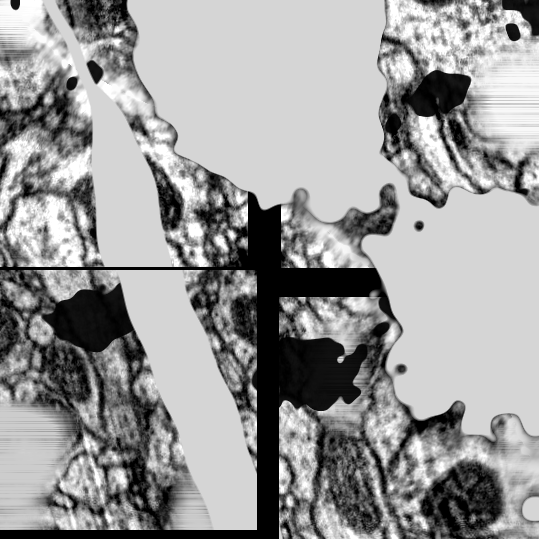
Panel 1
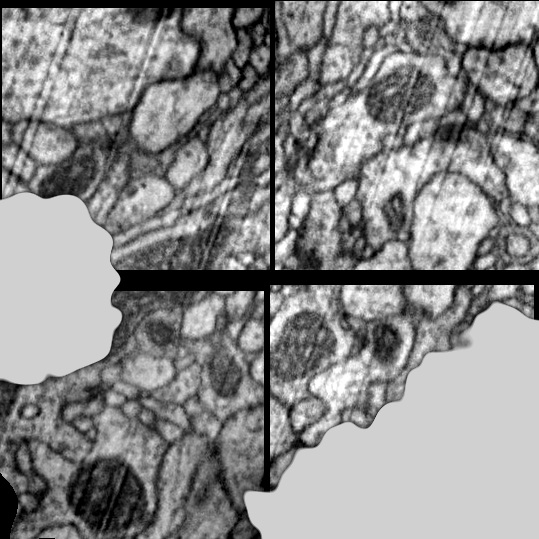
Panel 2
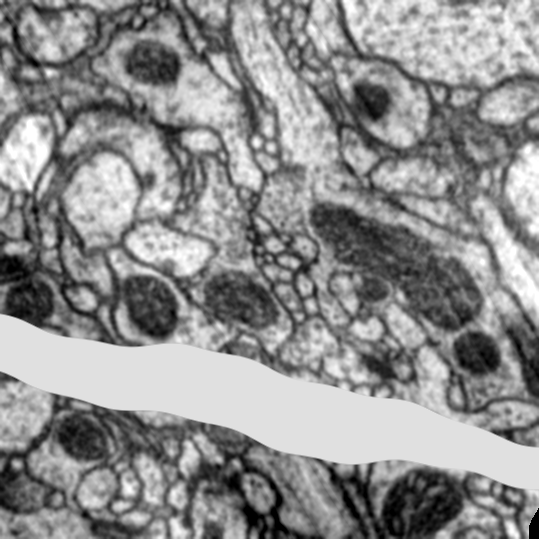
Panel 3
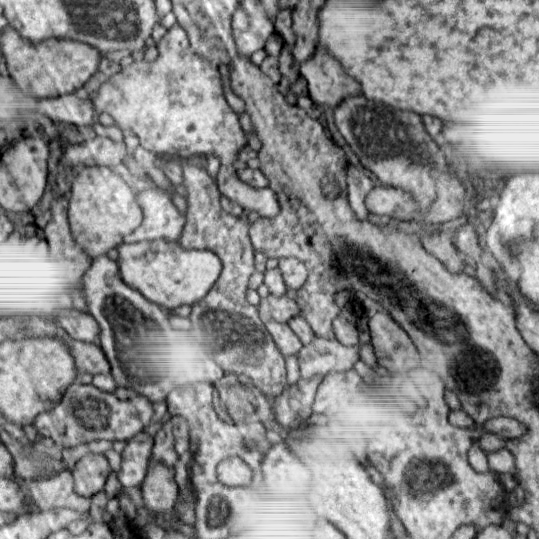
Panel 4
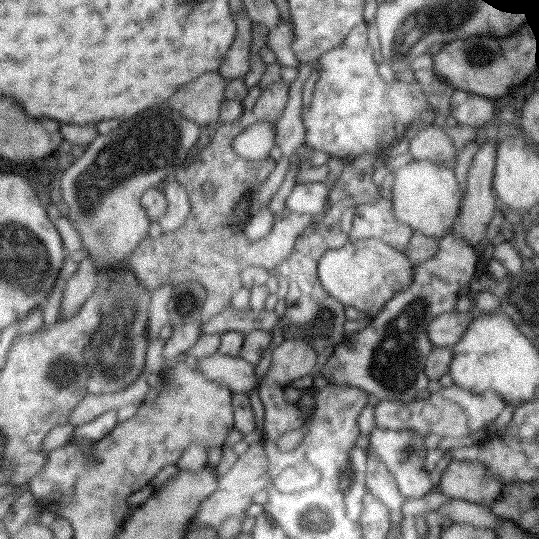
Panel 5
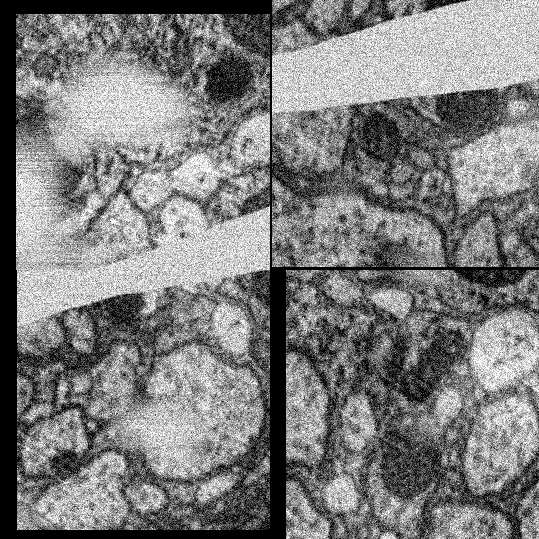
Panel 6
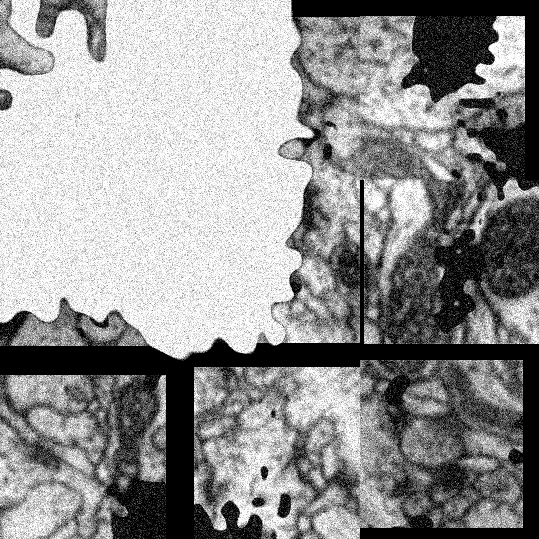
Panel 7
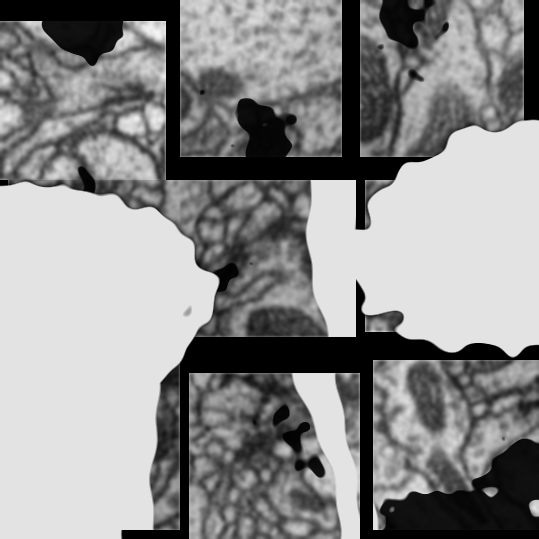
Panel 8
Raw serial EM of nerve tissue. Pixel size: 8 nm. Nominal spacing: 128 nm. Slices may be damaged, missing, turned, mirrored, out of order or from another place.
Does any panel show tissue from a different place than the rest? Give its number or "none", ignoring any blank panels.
6

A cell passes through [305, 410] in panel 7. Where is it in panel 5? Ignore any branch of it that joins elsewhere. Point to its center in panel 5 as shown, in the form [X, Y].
[231, 371]

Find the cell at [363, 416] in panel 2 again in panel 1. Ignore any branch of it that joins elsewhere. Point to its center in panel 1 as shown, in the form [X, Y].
[146, 388]

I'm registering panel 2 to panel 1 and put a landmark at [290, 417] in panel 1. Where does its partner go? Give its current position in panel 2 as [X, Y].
[281, 403]

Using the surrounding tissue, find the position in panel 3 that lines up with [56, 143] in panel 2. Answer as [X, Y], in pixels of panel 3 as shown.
[492, 103]

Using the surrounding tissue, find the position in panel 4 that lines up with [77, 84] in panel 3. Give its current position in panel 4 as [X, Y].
[69, 115]

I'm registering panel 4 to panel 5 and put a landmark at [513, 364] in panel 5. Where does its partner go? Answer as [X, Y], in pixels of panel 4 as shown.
[25, 364]

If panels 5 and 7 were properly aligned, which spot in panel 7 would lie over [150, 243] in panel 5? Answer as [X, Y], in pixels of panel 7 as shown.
[384, 218]

